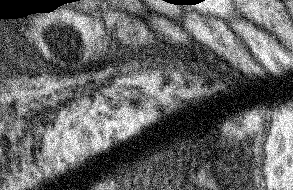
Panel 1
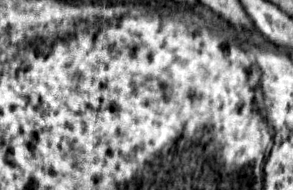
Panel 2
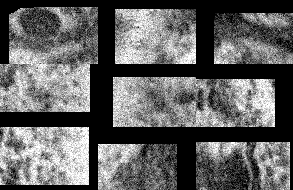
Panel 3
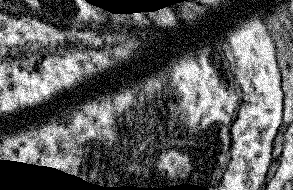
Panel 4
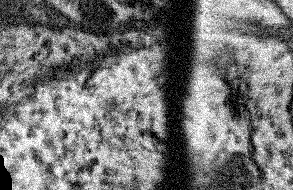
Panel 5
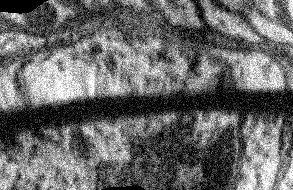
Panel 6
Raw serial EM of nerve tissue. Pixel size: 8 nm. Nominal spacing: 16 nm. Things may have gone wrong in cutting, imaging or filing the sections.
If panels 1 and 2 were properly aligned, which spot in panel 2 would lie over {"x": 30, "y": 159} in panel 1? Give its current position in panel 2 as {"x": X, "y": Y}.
{"x": 12, "y": 75}

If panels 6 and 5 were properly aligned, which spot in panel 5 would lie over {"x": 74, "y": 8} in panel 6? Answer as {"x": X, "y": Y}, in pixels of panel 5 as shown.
{"x": 142, "y": 10}

